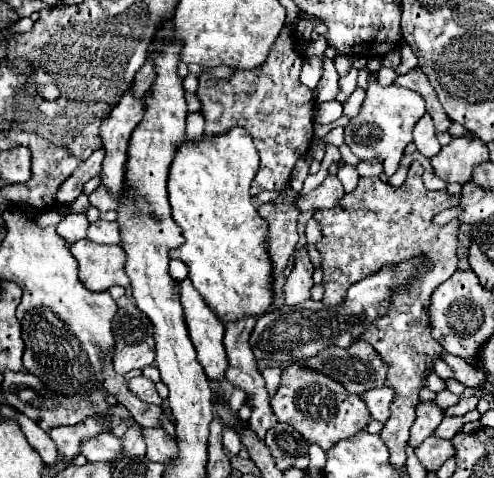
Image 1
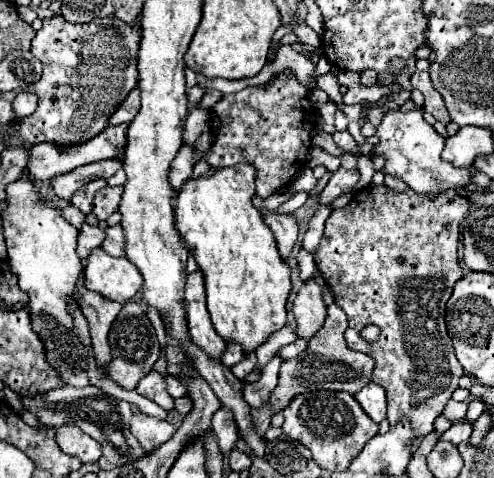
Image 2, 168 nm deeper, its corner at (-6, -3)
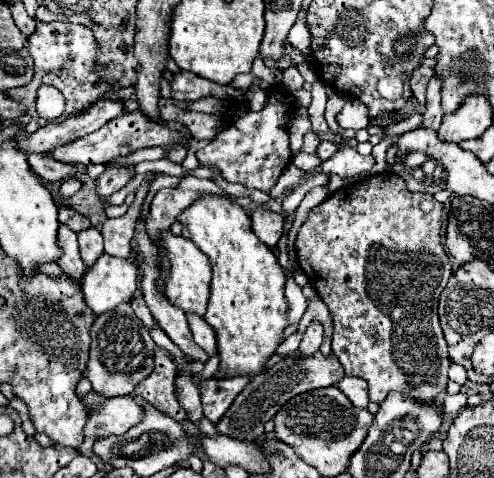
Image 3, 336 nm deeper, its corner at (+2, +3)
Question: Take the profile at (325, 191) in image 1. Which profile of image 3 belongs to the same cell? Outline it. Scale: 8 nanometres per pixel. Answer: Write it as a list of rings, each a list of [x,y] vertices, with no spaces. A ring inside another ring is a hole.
[[[342,145],[328,161],[322,163],[322,171],[326,175],[336,173],[336,175],[348,179],[348,177],[354,177],[354,175],[368,173],[374,167],[374,163],[376,163],[376,159],[372,155],[362,157],[354,147]]]

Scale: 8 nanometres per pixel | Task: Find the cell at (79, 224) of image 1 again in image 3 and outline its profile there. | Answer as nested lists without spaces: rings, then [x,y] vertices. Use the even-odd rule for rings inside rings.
[[[90,227],[82,233],[78,233],[78,243],[80,243],[80,253],[82,253],[82,261],[92,267],[96,263],[96,259],[104,253],[102,247],[102,235],[96,227]]]

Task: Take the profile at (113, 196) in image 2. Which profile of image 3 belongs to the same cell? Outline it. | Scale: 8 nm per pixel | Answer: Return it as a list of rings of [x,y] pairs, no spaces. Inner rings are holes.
[[[112,167],[112,169],[106,169],[100,177],[98,177],[98,195],[100,197],[108,197],[116,191],[120,191],[130,179],[134,177],[132,171],[128,171],[128,167]]]

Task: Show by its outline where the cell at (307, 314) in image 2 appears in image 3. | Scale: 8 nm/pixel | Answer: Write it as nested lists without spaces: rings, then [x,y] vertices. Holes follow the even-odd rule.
[[[310,323],[310,327],[304,331],[304,339],[300,343],[300,353],[302,355],[314,355],[320,345],[322,345],[322,333],[324,333],[324,327],[320,323]]]

